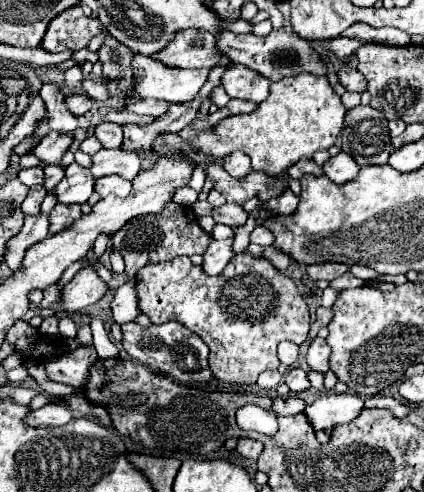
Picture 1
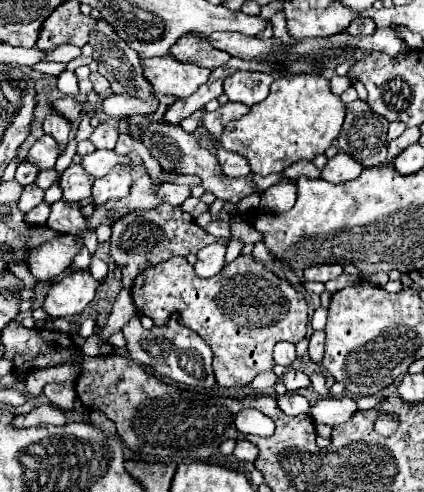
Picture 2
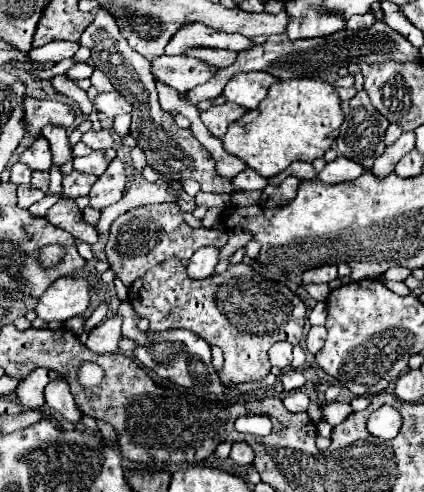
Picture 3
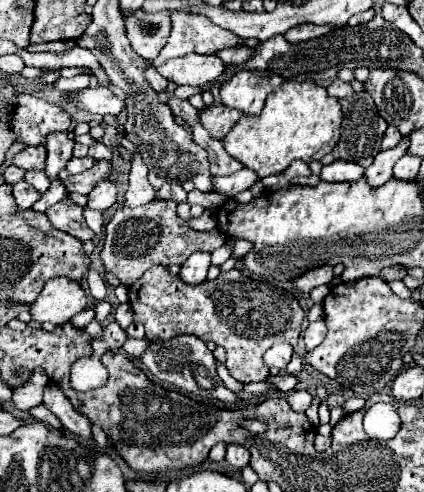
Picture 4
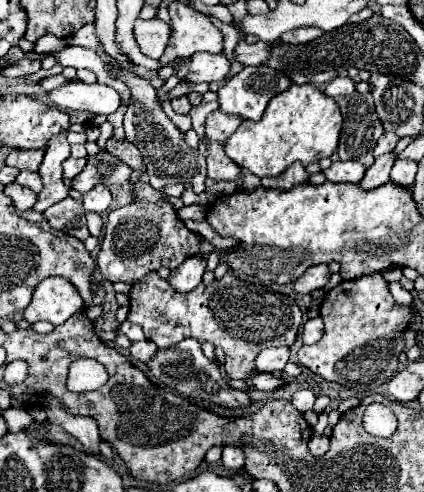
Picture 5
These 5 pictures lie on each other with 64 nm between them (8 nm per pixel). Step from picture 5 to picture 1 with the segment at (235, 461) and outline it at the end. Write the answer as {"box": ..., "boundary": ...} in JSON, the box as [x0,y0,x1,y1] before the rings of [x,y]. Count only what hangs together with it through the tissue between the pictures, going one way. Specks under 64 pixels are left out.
{"box":[236,438,262,458],"boundary":[[[240,438],[238,440],[238,446],[236,446],[236,450],[242,454],[242,456],[246,456],[246,458],[258,458],[260,456],[260,452],[262,452],[262,442],[260,440],[254,440],[254,438]]]}

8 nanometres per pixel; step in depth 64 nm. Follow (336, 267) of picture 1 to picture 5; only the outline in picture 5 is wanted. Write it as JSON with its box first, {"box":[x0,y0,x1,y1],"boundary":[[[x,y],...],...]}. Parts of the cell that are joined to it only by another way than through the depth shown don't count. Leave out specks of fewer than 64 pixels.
{"box":[294,264,330,294],"boundary":[[[318,264],[314,268],[308,268],[304,272],[304,276],[300,276],[296,282],[294,282],[294,290],[298,294],[310,294],[312,290],[316,288],[322,288],[326,286],[326,282],[330,280],[330,270],[326,264]]]}

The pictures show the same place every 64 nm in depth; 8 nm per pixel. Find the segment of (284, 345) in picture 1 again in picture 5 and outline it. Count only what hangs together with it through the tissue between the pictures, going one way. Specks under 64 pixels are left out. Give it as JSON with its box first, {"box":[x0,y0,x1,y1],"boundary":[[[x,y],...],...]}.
{"box":[256,346,290,372],"boundary":[[[288,346],[266,348],[256,358],[256,366],[260,368],[260,372],[274,372],[274,370],[280,372],[284,368],[284,364],[288,362],[288,358],[290,358],[290,348]]]}

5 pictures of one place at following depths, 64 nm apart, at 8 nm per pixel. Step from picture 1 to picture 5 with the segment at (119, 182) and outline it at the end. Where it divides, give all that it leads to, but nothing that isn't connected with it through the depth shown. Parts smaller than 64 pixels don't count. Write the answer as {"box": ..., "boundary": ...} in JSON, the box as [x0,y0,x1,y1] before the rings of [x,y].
{"box":[84,184,112,214],"boundary":[[[98,184],[90,192],[84,194],[84,210],[92,210],[92,212],[102,214],[108,210],[110,202],[112,202],[112,192],[104,184]]]}

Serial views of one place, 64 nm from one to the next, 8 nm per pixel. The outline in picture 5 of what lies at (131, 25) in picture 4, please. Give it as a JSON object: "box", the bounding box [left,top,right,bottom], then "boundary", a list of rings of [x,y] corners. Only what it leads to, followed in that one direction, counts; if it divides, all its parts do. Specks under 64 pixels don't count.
{"box":[132,18,170,58],"boundary":[[[136,18],[132,32],[134,32],[134,40],[144,56],[160,58],[168,44],[168,38],[170,38],[170,24],[158,20],[158,18],[150,18],[150,20]]]}

